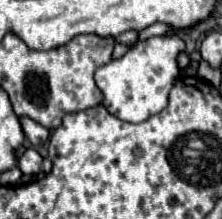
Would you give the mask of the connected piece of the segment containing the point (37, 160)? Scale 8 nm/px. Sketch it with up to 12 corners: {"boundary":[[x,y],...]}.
{"boundary":[[26,149],[18,159],[24,175],[38,175],[42,157],[36,149]]}

